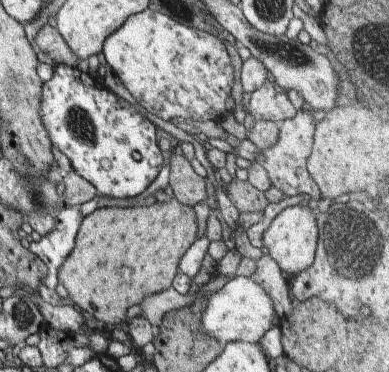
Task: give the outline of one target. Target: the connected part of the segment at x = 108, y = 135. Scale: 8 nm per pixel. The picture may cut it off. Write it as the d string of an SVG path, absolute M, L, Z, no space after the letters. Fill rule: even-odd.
M64 64L53 66L53 77L43 85L41 120L52 145L58 147L73 166L73 170L95 187L103 196L128 199L141 195L157 178L164 167L165 153L159 149L157 129L125 100L119 98L98 80Z

